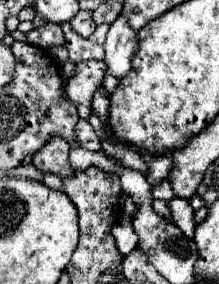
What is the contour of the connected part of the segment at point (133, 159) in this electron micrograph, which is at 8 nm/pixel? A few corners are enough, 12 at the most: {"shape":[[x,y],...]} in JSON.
{"shape":[[95,112],[89,124],[101,140],[101,150],[123,168],[147,176],[149,166],[133,148],[117,146],[107,136]]}

